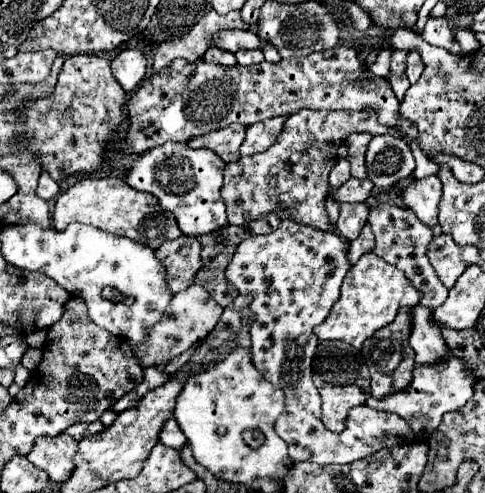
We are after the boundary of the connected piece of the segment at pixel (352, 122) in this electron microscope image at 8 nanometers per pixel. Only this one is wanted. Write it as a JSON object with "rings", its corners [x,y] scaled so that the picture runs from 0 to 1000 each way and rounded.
{"rings":[[[621,223],[621,227],[608,227],[604,235],[596,235],[596,239],[588,243],[588,256],[584,256],[584,264],[579,264],[579,276],[571,280],[571,288],[567,288],[555,304],[546,304],[546,308],[538,308],[538,312],[505,316],[505,320],[489,325],[485,333],[468,333],[468,337],[464,337],[464,345],[460,345],[464,373],[460,373],[460,381],[456,381],[456,402],[460,402],[464,418],[468,418],[468,442],[472,442],[472,454],[497,454],[497,458],[501,458],[501,454],[513,454],[513,450],[522,450],[522,446],[546,438],[546,434],[567,434],[575,446],[604,446],[604,450],[612,450],[612,454],[645,458],[645,462],[666,467],[666,471],[695,471],[695,479],[703,479],[699,467],[691,462],[691,454],[682,454],[678,434],[674,434],[674,426],[670,426],[670,402],[674,402],[674,394],[678,394],[678,389],[674,389],[674,385],[678,385],[674,357],[678,357],[682,341],[695,333],[695,300],[715,284],[715,276],[724,276],[724,272],[732,272],[732,268],[765,268],[769,276],[781,276],[781,272],[806,272],[806,276],[831,280],[827,268],[823,268],[819,260],[806,260],[806,256],[786,252],[786,247],[777,243],[777,227],[773,227],[773,223],[744,223],[744,227],[670,227],[670,223],[662,223],[662,227],[645,227],[645,223]]]}

